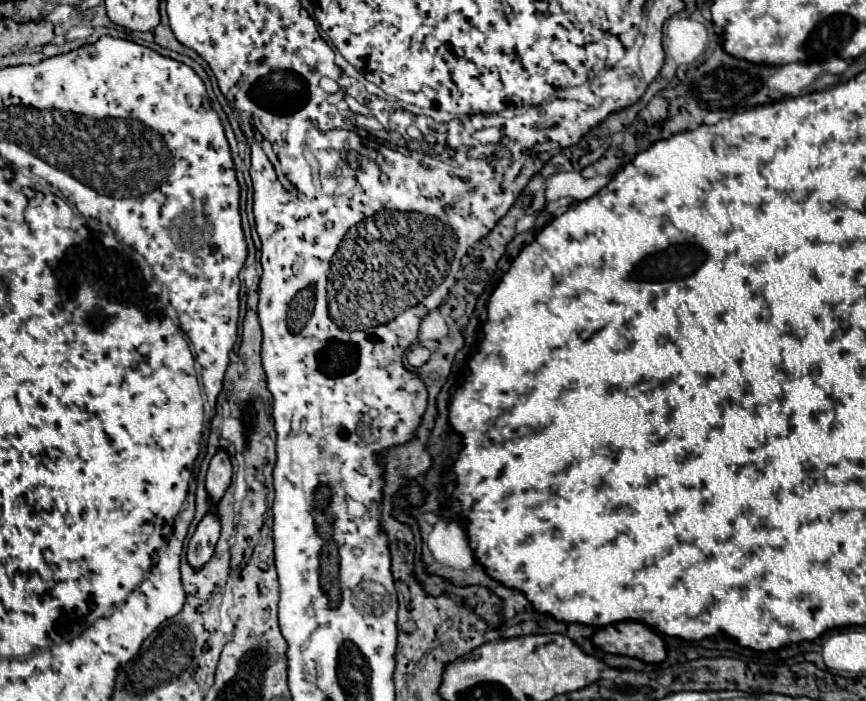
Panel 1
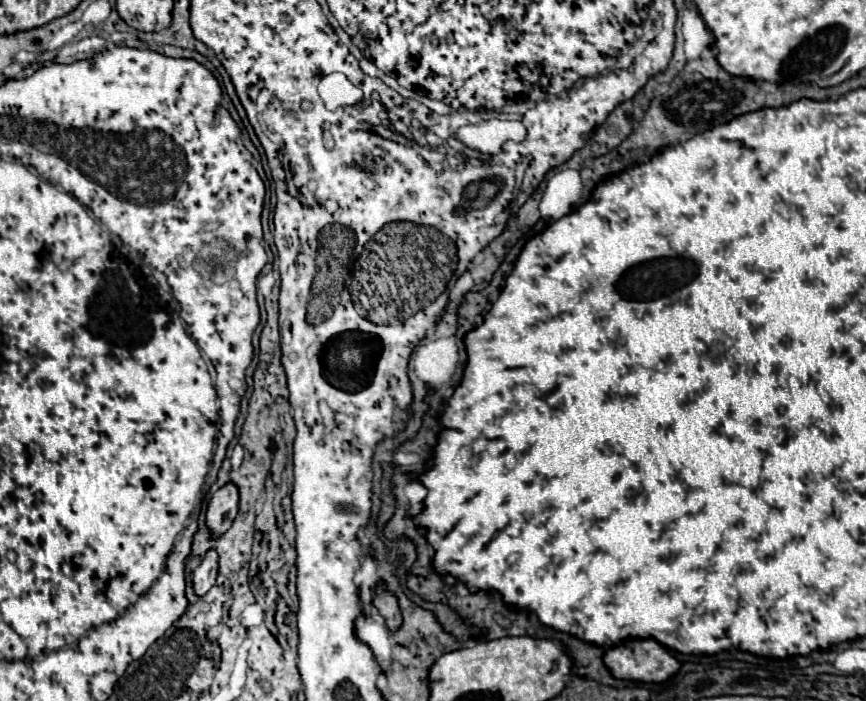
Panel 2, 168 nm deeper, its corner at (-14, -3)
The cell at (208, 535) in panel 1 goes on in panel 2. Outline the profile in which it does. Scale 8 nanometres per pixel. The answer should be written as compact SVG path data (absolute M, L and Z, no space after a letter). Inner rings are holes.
M210 550L202 564L194 570L192 574L192 588L196 596L204 596L216 582L216 574L218 574L218 554L214 550Z

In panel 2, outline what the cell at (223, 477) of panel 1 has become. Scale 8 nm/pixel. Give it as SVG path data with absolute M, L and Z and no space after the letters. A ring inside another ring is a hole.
M234 484L222 486L210 500L206 510L206 526L212 538L220 538L238 514L238 488Z

